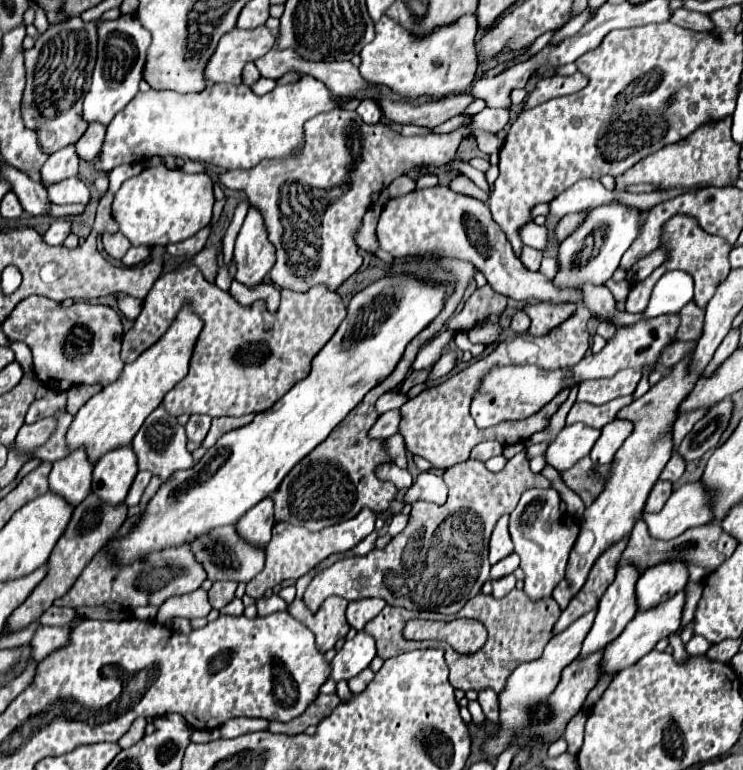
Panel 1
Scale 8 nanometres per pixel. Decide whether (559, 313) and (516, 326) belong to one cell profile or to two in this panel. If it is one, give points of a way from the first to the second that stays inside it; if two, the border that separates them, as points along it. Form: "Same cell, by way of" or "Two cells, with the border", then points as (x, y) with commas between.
Two cells, with the border (523, 311), (525, 311), (525, 313), (527, 313), (527, 315), (529, 315), (530, 317), (530, 327), (528, 332)

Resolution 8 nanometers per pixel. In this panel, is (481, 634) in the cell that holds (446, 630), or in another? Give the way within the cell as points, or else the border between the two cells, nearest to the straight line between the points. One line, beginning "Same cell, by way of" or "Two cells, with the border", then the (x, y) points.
Same cell, by way of (477, 629)

